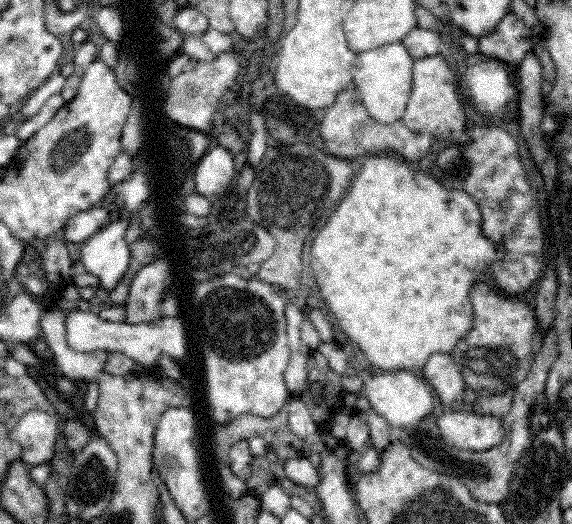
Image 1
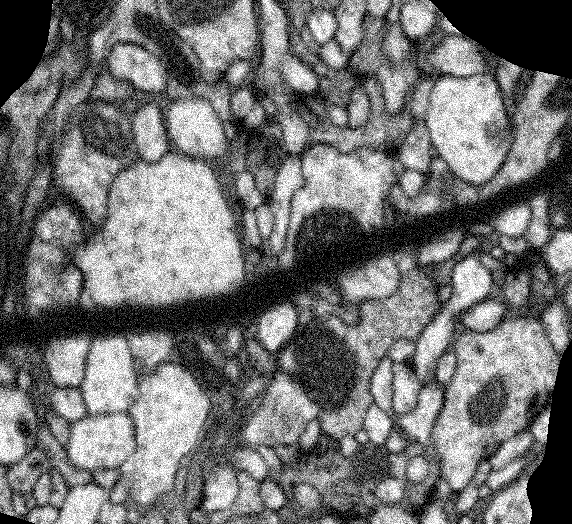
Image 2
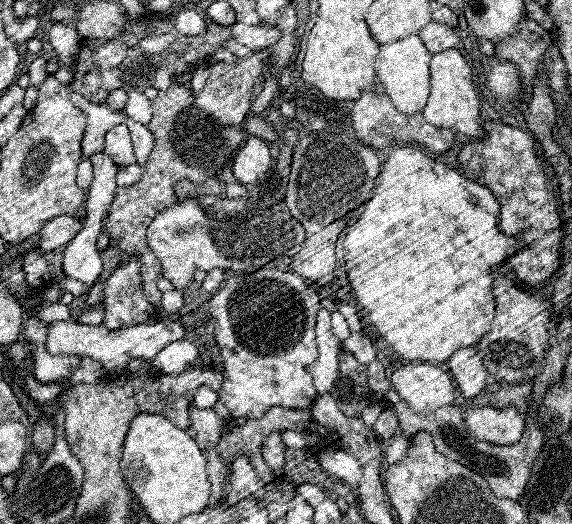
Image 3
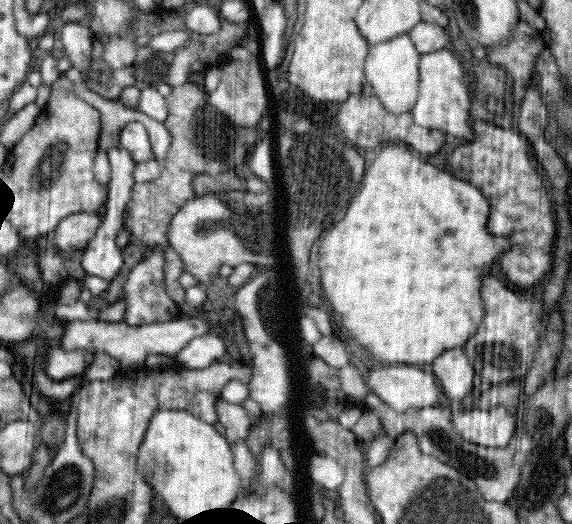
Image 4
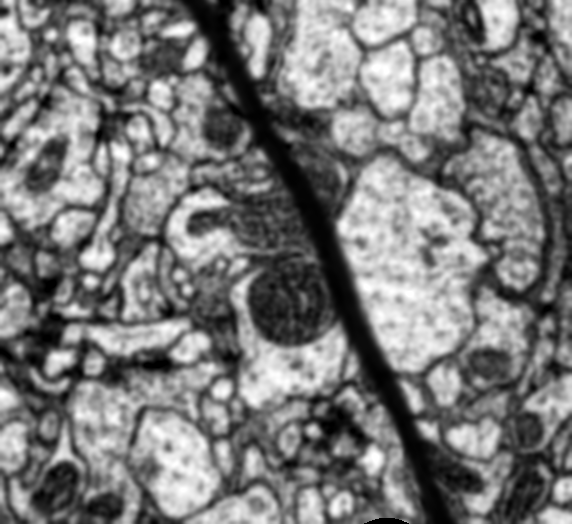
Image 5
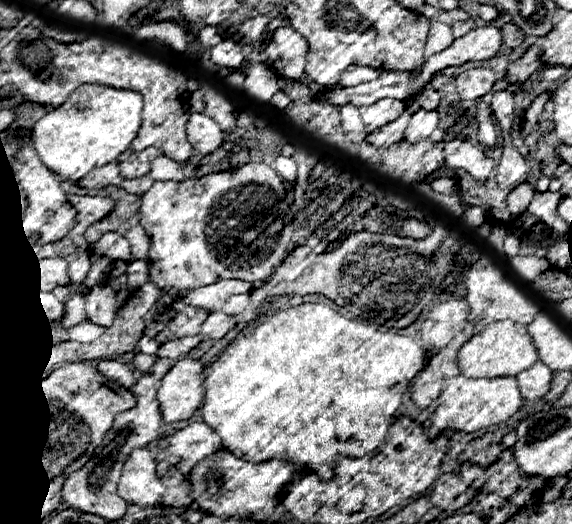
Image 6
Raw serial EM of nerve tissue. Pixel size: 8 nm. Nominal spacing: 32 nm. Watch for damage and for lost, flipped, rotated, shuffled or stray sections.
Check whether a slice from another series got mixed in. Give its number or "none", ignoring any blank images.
none

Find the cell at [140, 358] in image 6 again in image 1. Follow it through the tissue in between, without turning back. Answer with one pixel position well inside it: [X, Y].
[357, 434]

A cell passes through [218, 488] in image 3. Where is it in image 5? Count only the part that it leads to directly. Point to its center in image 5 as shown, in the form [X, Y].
[226, 458]

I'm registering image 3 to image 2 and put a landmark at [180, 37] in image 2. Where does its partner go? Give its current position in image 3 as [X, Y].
[459, 465]

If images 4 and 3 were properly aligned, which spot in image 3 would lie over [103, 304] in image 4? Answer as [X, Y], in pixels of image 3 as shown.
[85, 307]

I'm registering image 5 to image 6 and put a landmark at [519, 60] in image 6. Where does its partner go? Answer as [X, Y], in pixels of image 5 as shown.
[105, 1]

